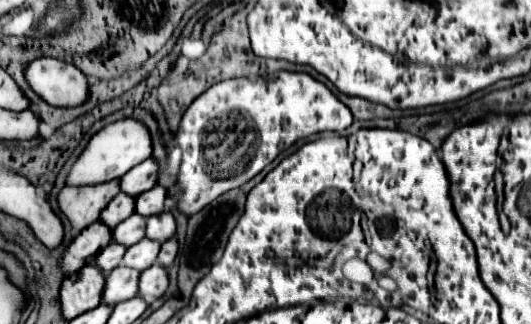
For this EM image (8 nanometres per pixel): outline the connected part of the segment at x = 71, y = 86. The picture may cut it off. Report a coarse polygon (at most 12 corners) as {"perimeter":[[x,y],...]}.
{"perimeter":[[37,58],[31,88],[51,106],[81,106],[89,82],[73,64]]}

